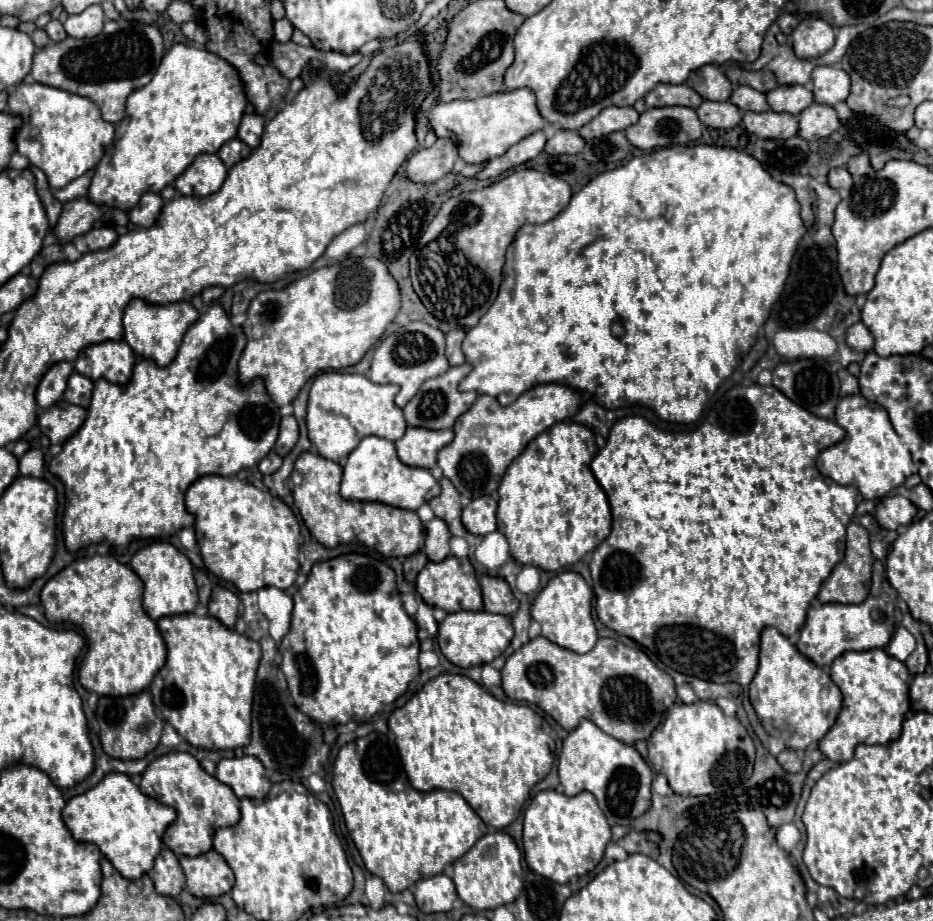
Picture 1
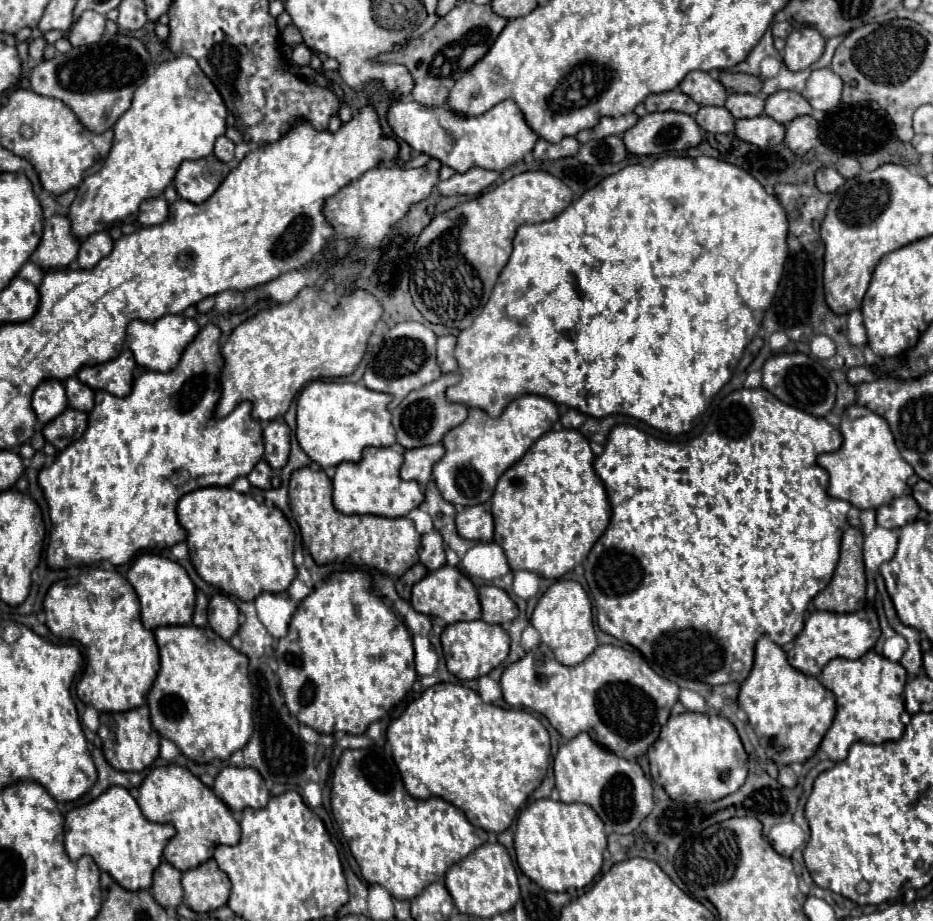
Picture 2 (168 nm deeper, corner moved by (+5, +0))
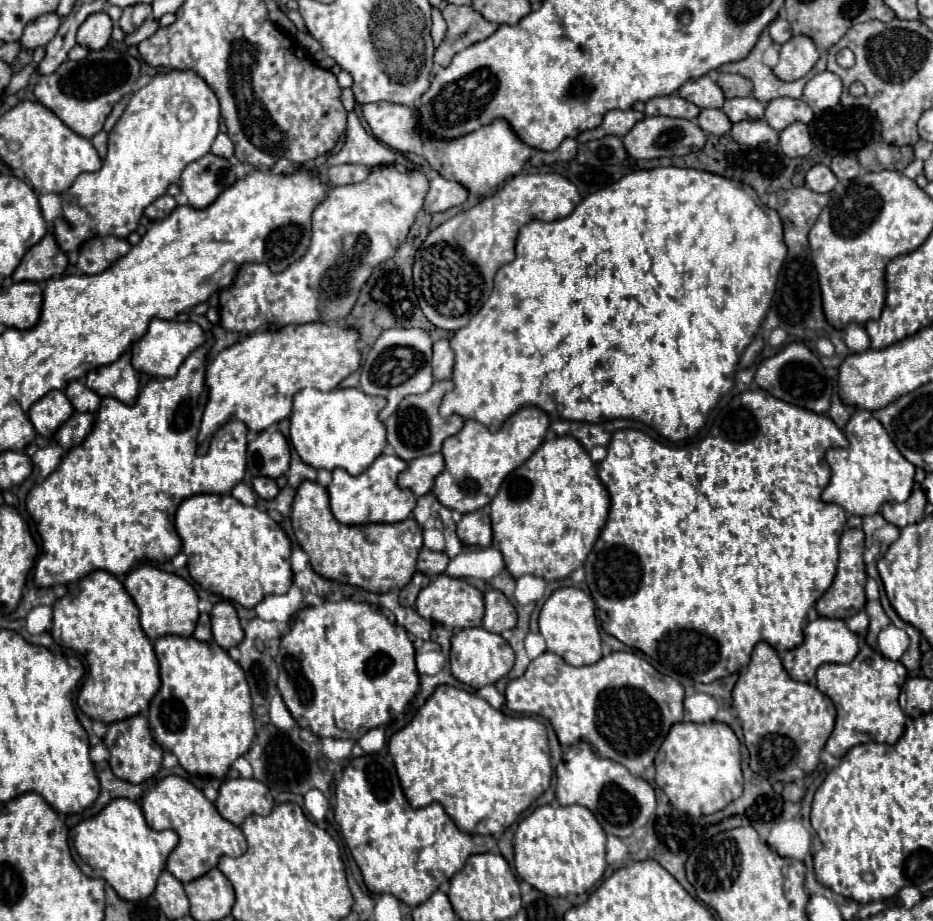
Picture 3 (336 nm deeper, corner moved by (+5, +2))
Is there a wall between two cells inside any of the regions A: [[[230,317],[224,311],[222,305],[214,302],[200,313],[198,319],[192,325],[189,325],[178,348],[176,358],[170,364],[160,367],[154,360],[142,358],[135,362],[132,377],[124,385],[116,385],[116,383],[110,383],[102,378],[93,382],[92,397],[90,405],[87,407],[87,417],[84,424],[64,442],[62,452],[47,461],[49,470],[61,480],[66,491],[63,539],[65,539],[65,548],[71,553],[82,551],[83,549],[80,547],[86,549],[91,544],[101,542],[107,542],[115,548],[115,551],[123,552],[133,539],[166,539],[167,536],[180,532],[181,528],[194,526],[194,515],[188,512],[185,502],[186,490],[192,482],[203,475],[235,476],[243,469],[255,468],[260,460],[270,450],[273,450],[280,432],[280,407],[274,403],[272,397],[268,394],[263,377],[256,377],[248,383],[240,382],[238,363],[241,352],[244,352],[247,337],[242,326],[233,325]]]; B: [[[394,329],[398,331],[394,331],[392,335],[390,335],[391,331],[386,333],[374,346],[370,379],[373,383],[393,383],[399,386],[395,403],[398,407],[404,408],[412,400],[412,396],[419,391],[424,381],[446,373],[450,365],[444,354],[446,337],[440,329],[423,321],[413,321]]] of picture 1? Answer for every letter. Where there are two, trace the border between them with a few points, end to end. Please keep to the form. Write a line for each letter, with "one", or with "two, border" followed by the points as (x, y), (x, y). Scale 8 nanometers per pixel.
A: one
B: one

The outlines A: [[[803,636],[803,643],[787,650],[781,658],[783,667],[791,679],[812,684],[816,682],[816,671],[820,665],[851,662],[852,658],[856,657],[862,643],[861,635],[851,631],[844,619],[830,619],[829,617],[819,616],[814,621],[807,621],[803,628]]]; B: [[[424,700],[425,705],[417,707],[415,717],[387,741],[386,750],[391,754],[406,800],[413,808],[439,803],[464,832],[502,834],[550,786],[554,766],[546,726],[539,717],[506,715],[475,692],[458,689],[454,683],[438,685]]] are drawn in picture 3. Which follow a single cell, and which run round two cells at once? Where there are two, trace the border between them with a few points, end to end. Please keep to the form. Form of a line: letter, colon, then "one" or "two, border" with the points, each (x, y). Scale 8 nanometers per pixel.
A: one
B: one

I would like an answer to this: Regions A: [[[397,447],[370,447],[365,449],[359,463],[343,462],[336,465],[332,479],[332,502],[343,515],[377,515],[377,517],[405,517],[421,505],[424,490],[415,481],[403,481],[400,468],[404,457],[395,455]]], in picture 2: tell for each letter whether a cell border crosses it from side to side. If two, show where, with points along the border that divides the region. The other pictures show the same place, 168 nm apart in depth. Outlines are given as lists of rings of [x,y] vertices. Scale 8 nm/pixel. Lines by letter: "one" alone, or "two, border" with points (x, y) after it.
A: one

